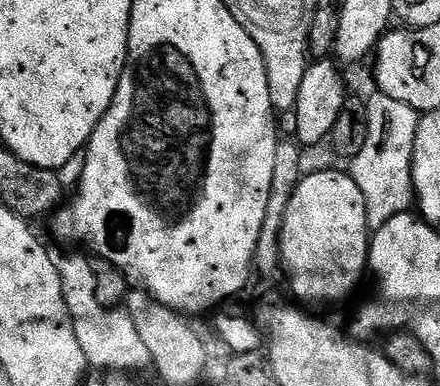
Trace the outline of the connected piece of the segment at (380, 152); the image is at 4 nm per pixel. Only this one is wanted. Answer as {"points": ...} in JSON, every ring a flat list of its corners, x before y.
{"points":[[375,93,372,99,366,100,366,104,369,133,361,153,357,153,355,158,350,160,349,174,353,177,353,181,357,181,357,189,361,189,365,199,367,226,372,232,377,232,381,229,381,225,385,225,393,217,406,215,412,210,415,185,411,178,411,165,415,157,415,138,421,115,409,105,401,105,401,101,393,101,393,97,382,93]]}

